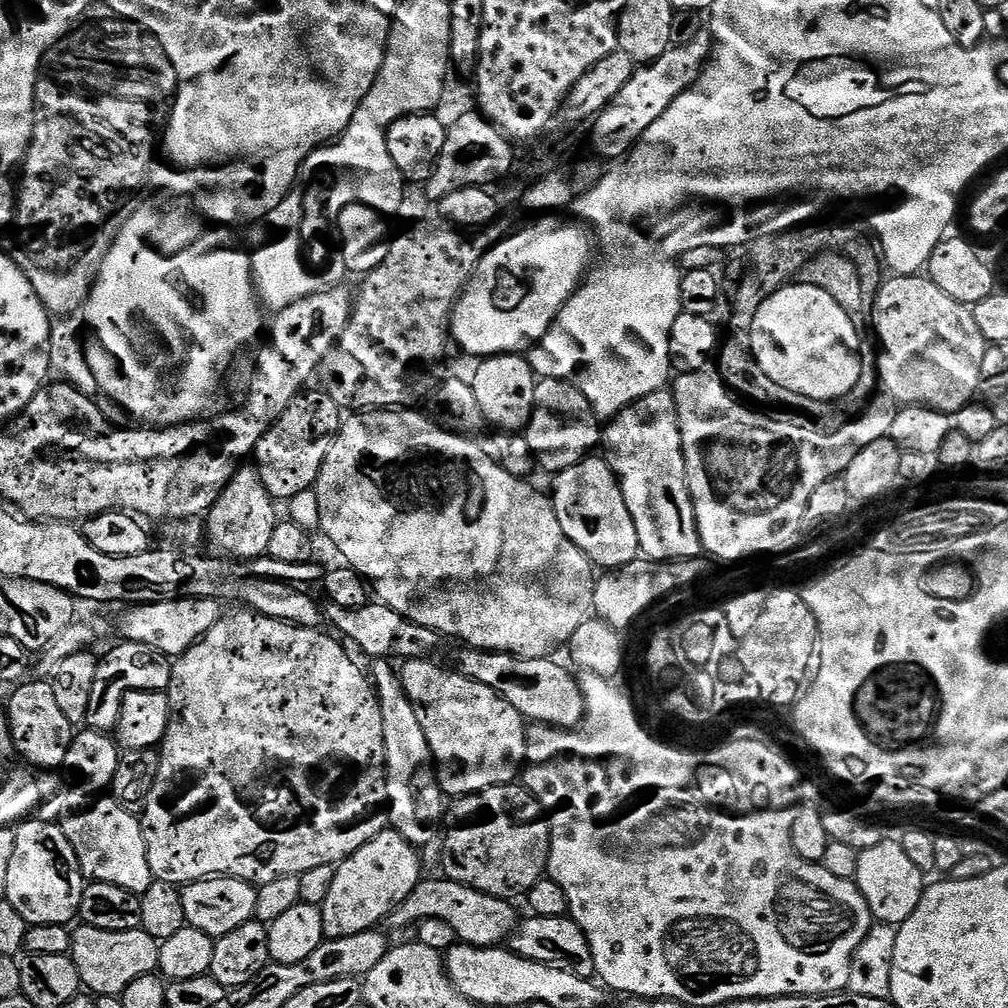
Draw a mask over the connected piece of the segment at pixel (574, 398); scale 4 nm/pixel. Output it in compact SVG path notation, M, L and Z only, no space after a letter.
M541 379L536 386L534 410L526 429L526 435L530 442L530 450L536 455L539 467L545 468L549 474L555 474L585 459L591 453L588 451L595 444L597 447L601 443L602 424L596 419L596 413L592 411L590 402L577 390L575 384L568 384L564 380Z

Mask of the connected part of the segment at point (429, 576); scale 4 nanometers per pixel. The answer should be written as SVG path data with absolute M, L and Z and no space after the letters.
M365 410L349 415L349 420L347 417L341 423L314 485L320 515L319 531L324 531L325 538L344 555L343 563L364 577L375 599L390 606L390 610L398 610L398 614L410 618L410 622L439 632L444 638L453 636L456 639L453 641L469 648L512 652L522 658L551 657L559 644L560 647L567 645L574 630L578 630L593 611L592 595L597 577L592 576L592 561L581 548L570 542L570 538L566 538L562 522L558 522L558 514L554 514L554 506L545 493L543 496L534 485L528 484L532 482L527 479L506 474L506 470L502 470L494 458L487 456L475 439L449 431L423 414L420 410Z

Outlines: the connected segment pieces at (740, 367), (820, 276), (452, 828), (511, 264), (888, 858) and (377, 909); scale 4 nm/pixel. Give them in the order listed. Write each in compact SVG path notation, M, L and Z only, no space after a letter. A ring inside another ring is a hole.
M740 283L732 304L732 316L730 326L734 330L726 342L726 346L721 347L720 369L718 374L728 387L737 393L744 393L751 396L752 399L762 404L786 404L803 411L806 408L814 408L819 405L819 401L806 399L800 394L794 394L793 391L786 390L784 386L778 385L768 374L762 371L758 366L754 355L751 352L751 332L753 330L754 318L760 309L757 297L748 295L747 283Z
M829 250L813 256L811 262L799 272L798 280L799 283L813 284L826 290L826 294L830 294L830 298L834 298L834 302L846 310L850 322L854 322L854 330L860 335L860 377L854 390L850 390L846 397L846 404L859 409L878 388L878 340L870 323L870 301L862 294L862 278L858 278L858 270L852 260L839 251Z
M516 782L499 784L481 792L473 792L471 796L453 799L446 812L448 829L442 832L439 867L444 868L443 875L490 896L523 897L539 882L546 868L550 828L547 823L539 824L540 816L542 817L542 809L538 801L528 793L527 788ZM488 856L492 860L497 859L496 864L488 864Z
M552 214L533 219L536 220L533 224L526 225L521 232L498 241L493 248L491 245L485 251L476 267L476 273L461 292L456 302L456 311L452 314L451 339L455 343L457 340L470 355L476 356L475 358L487 358L527 353L533 346L539 345L540 339L548 333L562 306L566 306L568 299L584 283L586 273L593 263L593 237L589 229L579 223L576 225L568 220L556 219L560 218Z
M886 838L878 842L878 846L859 849L854 883L862 898L866 898L866 906L872 911L873 921L899 926L908 921L924 897L926 876L918 870L918 866L914 866L906 850L902 850L899 839Z
M395 830L380 832L371 840L362 845L353 856L340 861L334 874L334 886L330 886L330 894L326 894L322 911L324 913L324 934L327 939L342 938L350 934L367 932L375 929L376 924L383 921L396 905L400 904L414 890L414 886L422 879L422 856L406 838L402 838Z

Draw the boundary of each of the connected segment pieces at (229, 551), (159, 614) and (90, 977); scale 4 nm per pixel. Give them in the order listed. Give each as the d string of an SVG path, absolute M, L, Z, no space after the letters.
M241 466L236 472L236 477L226 486L226 490L222 490L216 505L206 514L207 539L209 536L226 555L233 556L236 560L254 561L265 555L270 546L270 534L274 534L274 526L278 523L275 507L277 508L277 505L274 503L271 494L266 490L266 486L262 486L259 471L252 466Z
M163 600L157 604L137 604L129 607L118 632L127 642L138 642L166 654L169 658L181 656L220 621L222 604L219 600Z
M80 924L77 929L72 932L70 955L74 966L78 966L80 983L89 993L97 997L119 996L130 982L157 971L161 941L146 934L143 928L111 932Z

